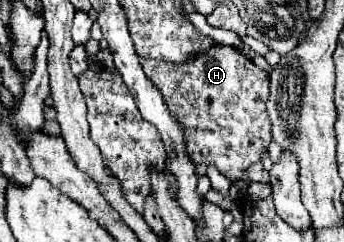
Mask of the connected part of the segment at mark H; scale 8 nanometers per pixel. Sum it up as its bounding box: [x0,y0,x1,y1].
[139,43,271,183]

